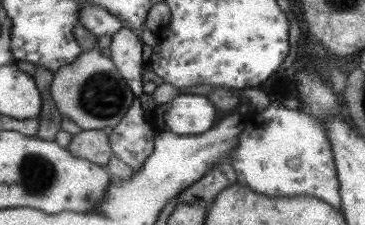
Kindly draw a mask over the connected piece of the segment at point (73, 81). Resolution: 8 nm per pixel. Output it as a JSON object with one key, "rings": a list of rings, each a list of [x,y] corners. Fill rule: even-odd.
{"rings":[[[98,46],[83,50],[79,58],[57,71],[50,86],[50,94],[61,115],[75,122],[83,131],[102,130],[105,127],[113,129],[135,100],[113,60],[104,56]]]}

